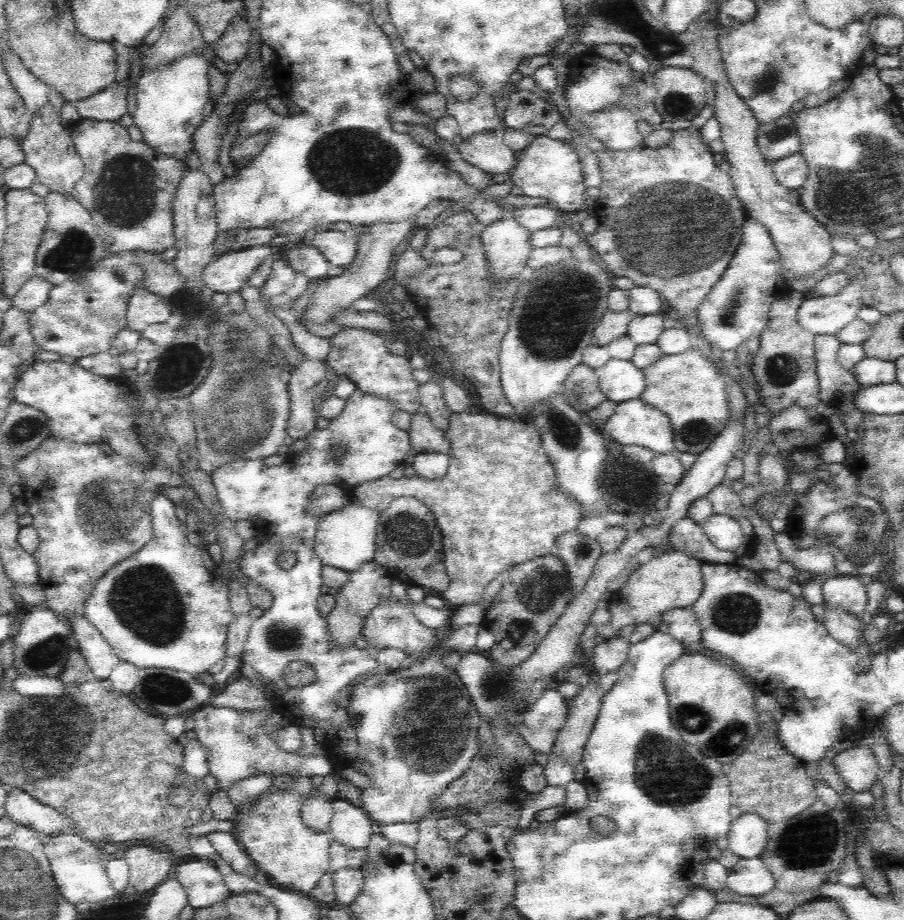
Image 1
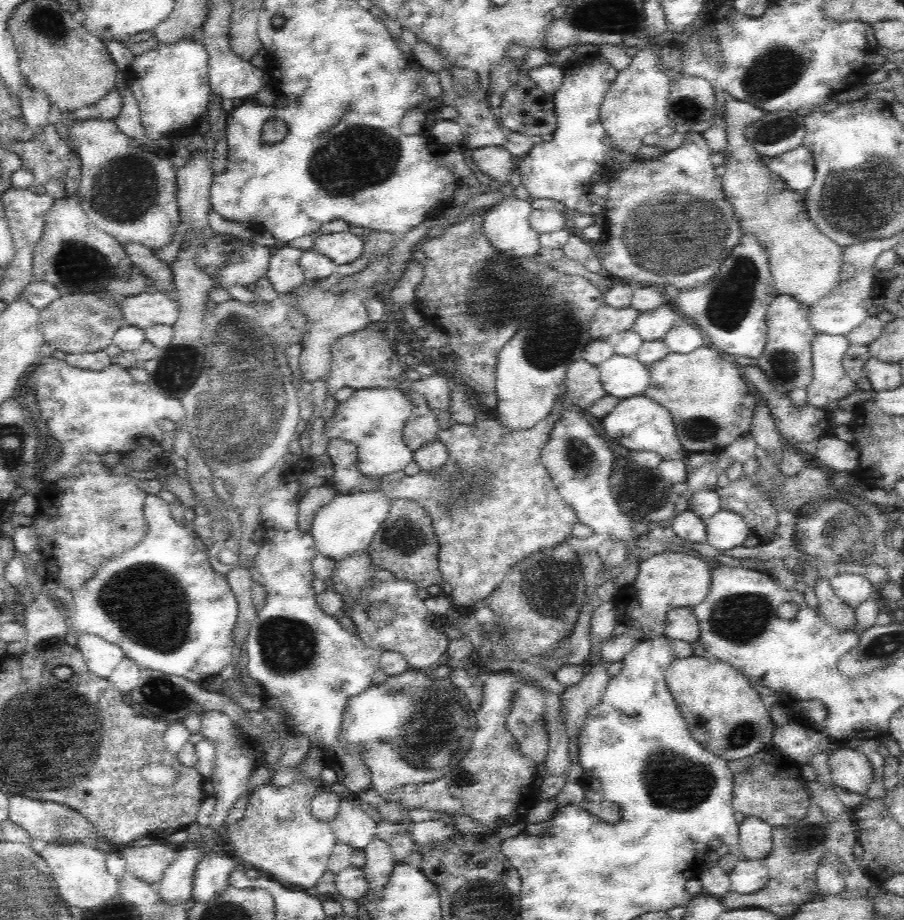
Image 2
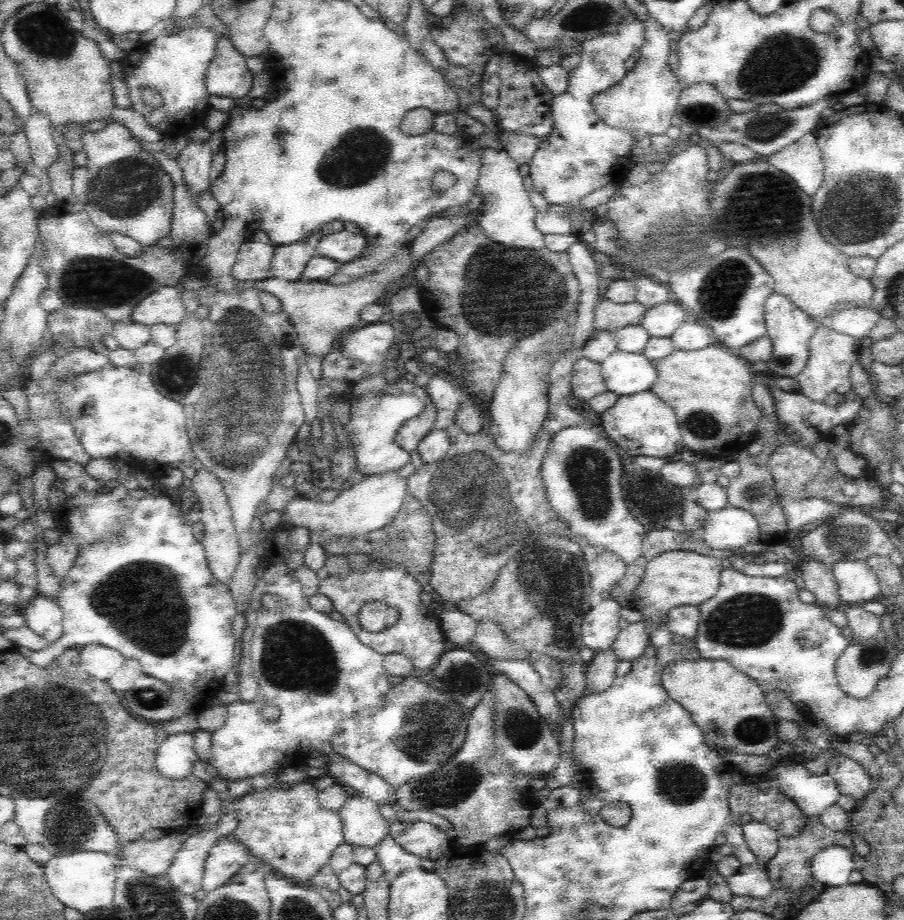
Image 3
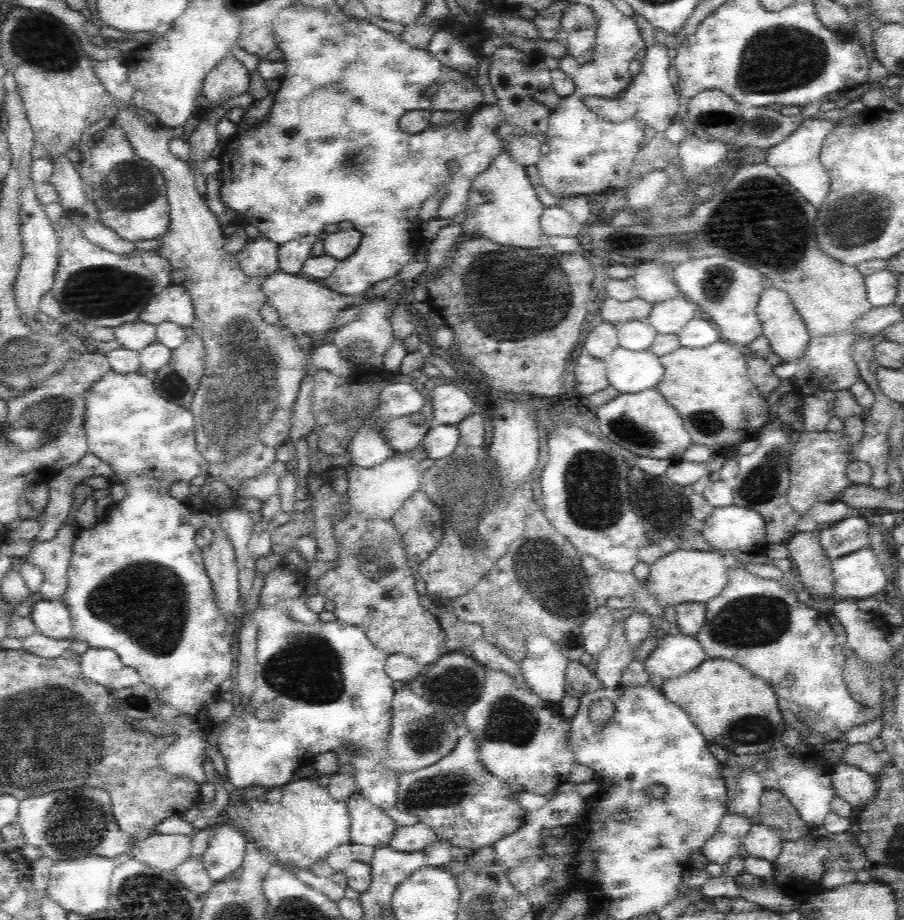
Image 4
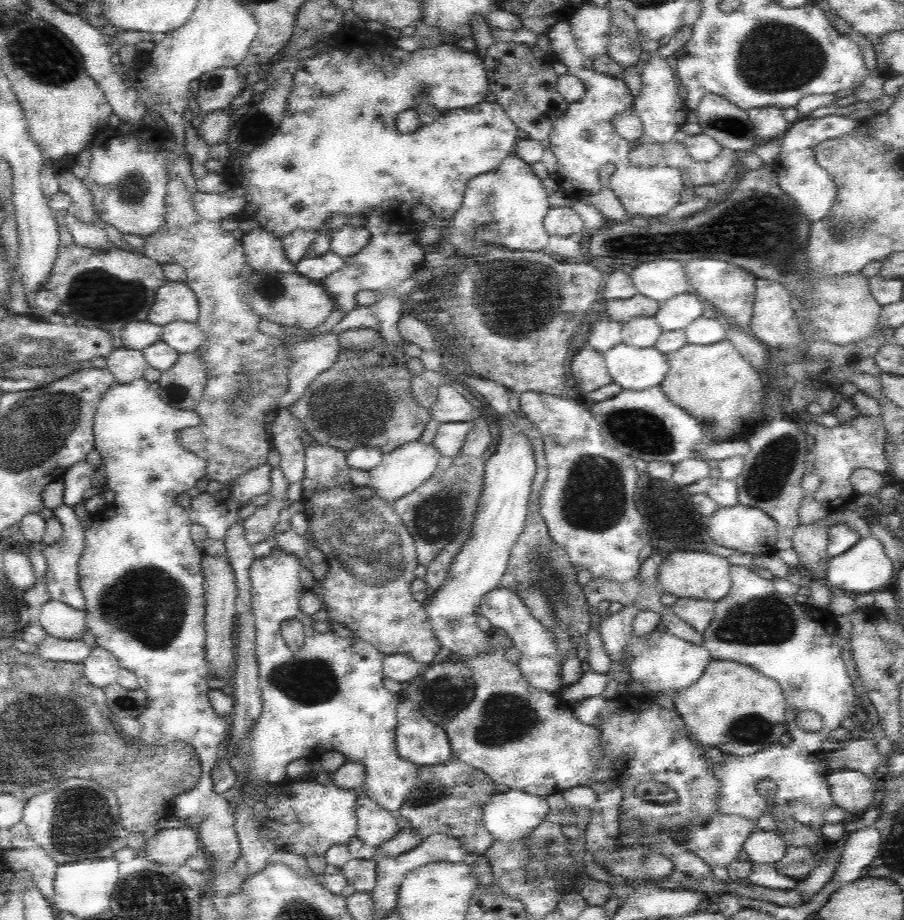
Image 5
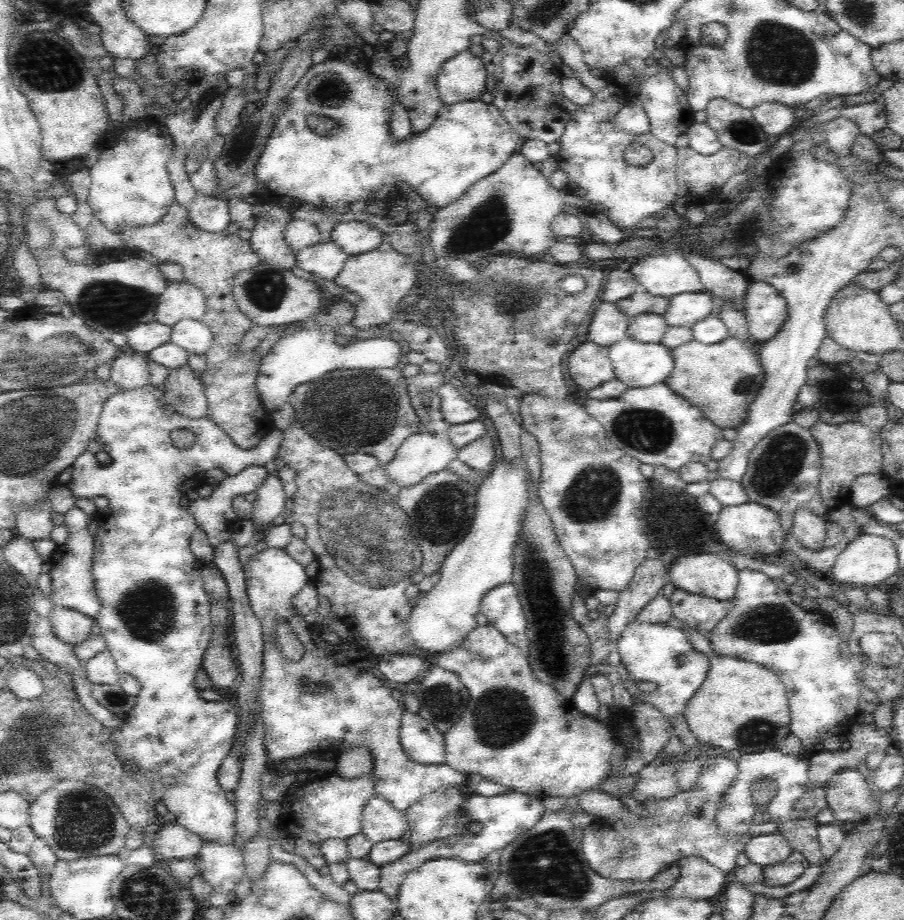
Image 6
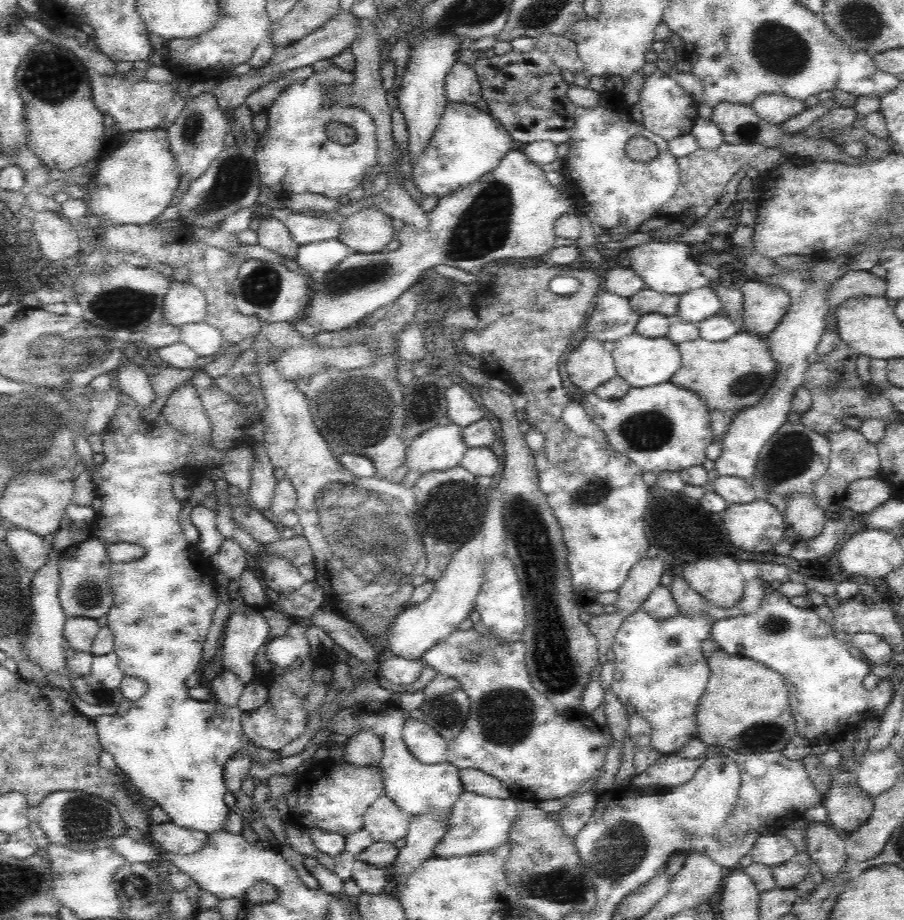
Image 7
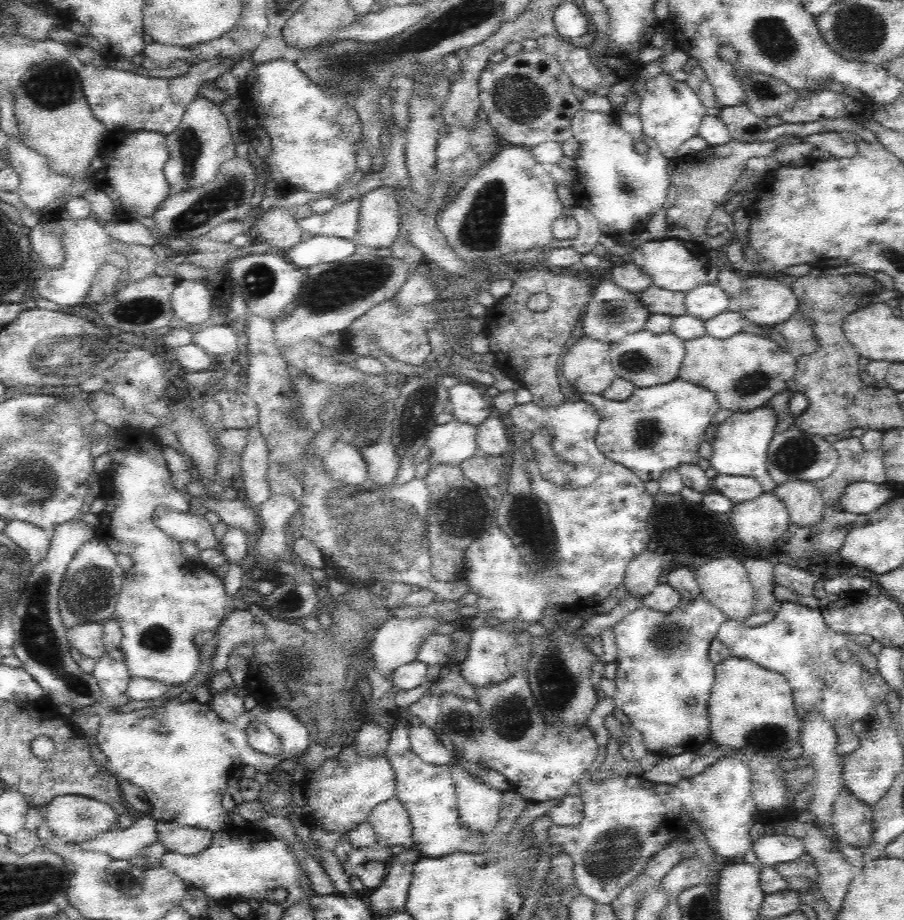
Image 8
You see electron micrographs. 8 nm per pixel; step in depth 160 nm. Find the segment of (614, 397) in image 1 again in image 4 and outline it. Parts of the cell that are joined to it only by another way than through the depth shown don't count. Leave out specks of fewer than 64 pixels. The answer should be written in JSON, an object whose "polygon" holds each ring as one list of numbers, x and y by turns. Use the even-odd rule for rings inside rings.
{"polygon":[[619,346,603,362,606,363,607,379,618,392,656,389,664,374,660,359,646,350,633,352]]}

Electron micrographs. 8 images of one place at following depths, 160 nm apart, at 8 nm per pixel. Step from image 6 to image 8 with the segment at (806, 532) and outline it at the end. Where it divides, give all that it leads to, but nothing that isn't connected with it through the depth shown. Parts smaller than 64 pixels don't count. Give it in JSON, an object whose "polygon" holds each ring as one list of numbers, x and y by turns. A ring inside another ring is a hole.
{"polygon":[[787,480,777,485,773,493,788,507,790,522,798,527,814,526,827,507,812,481]]}

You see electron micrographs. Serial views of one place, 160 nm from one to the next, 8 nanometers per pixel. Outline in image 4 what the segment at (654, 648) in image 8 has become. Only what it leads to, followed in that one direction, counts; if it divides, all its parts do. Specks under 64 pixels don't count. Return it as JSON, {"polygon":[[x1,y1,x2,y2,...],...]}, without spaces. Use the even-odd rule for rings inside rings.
{"polygon":[[672,631,669,635,660,635,657,647,647,656,643,666,648,674,674,678,696,668,705,658,697,637]]}

